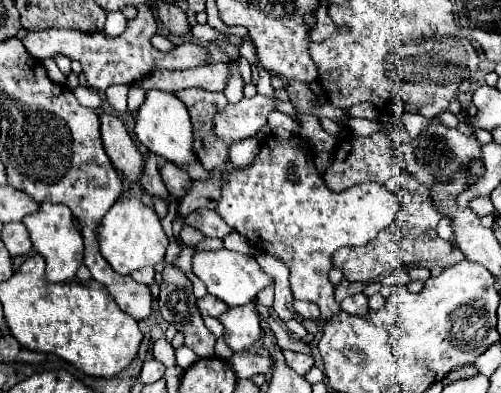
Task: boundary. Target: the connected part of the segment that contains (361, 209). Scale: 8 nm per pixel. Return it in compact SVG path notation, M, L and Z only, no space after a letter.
M266 137L254 163L246 169L232 169L216 213L242 233L256 249L280 257L290 267L294 299L312 301L328 321L340 311L334 301L334 287L328 279L332 255L340 247L370 243L398 213L398 197L378 183L360 183L342 193L332 193L314 167L312 153L300 137Z

